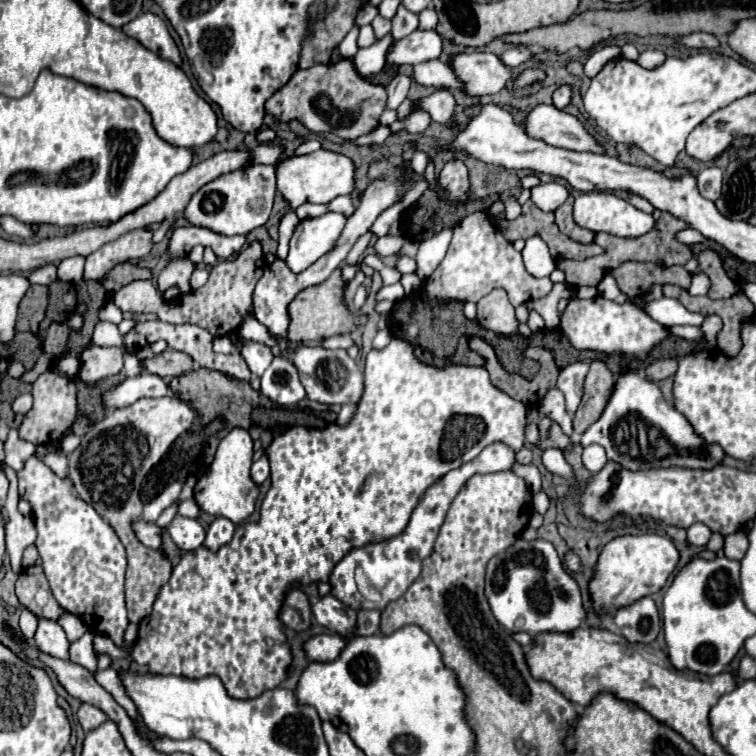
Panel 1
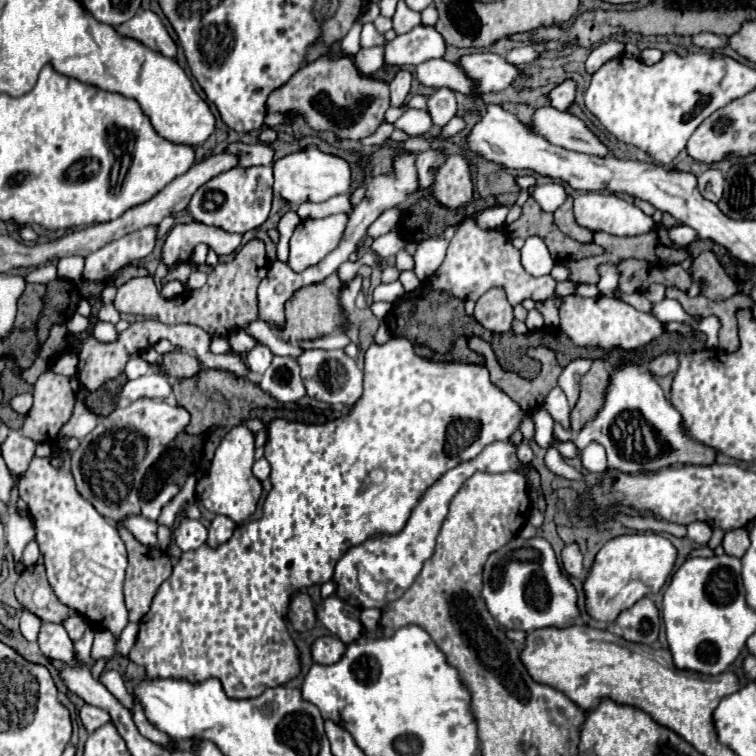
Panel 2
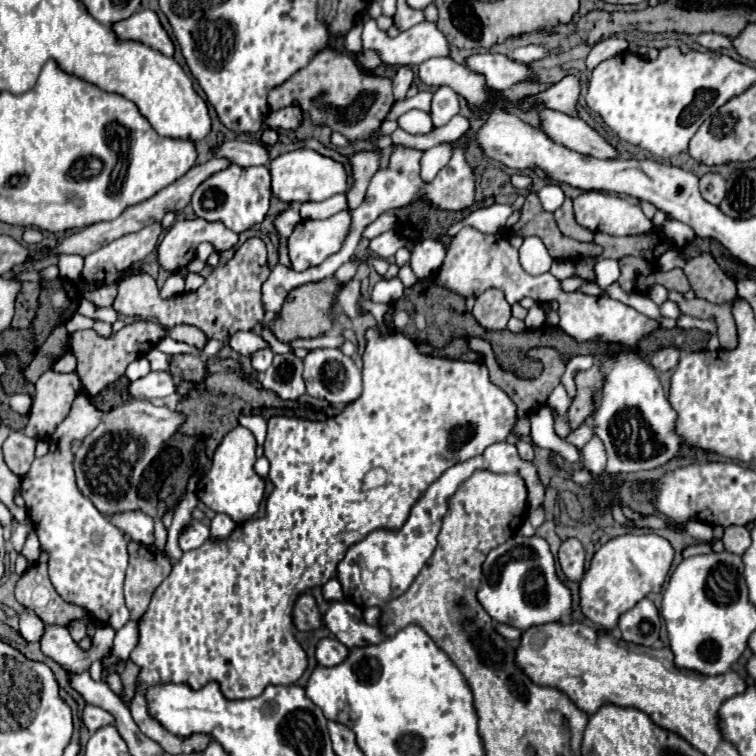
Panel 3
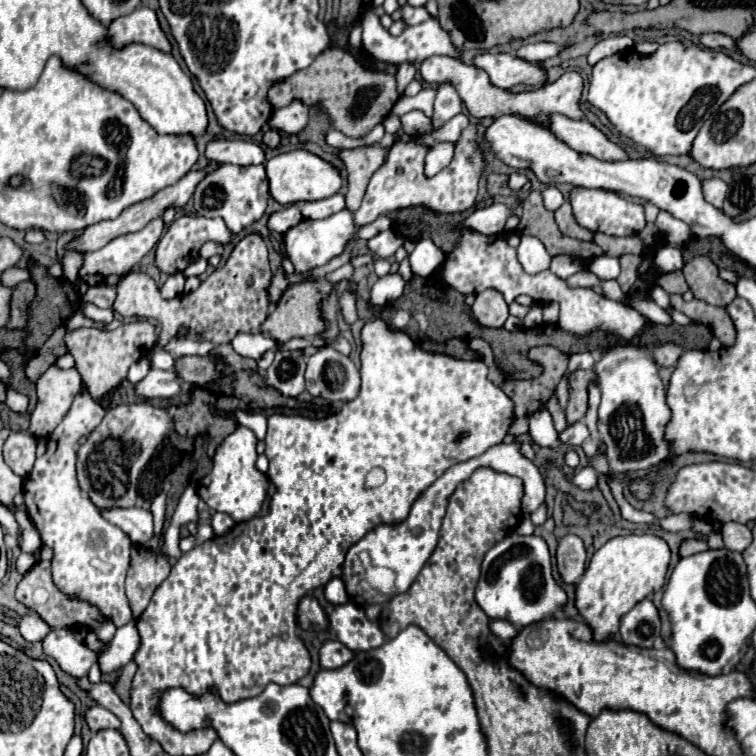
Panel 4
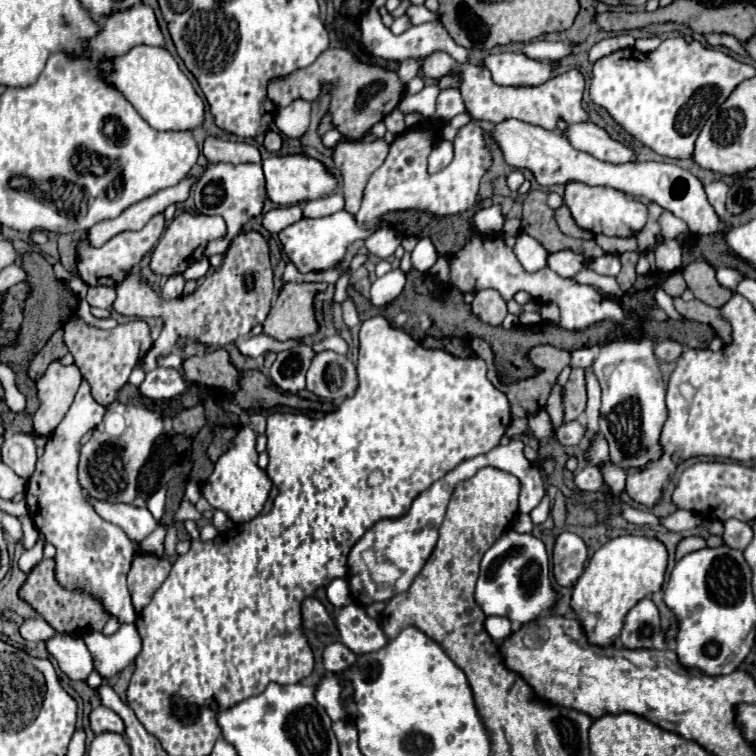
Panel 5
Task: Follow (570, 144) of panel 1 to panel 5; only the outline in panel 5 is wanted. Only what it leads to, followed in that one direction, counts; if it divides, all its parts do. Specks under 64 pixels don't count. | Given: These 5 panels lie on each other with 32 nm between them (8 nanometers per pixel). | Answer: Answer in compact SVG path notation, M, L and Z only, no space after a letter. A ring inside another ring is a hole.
M584 122L584 124L558 124L558 130L570 140L570 144L576 150L588 152L594 158L602 160L602 162L610 162L610 164L628 164L628 160L638 160L636 152L614 140L604 128L596 126L594 122Z

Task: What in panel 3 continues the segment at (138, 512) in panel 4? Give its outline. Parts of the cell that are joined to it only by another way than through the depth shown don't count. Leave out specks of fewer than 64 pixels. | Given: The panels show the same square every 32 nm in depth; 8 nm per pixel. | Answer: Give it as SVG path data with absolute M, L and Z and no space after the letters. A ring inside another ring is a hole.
M142 510L116 512L110 516L110 522L128 534L134 542L152 544L154 542L154 520Z

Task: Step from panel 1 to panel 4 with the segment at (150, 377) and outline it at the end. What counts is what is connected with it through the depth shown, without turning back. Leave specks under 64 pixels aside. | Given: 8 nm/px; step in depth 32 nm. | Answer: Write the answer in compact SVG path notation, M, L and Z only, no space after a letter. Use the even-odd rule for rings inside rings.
M150 370L148 376L136 384L136 396L140 398L172 398L182 390L182 382L174 370Z

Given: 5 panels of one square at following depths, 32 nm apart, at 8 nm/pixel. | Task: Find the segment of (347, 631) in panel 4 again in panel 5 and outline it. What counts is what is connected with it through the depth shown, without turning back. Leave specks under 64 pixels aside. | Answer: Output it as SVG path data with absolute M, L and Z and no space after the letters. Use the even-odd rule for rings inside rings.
M350 604L334 614L334 622L342 642L360 656L360 652L378 652L388 644L380 624L366 614L360 604Z

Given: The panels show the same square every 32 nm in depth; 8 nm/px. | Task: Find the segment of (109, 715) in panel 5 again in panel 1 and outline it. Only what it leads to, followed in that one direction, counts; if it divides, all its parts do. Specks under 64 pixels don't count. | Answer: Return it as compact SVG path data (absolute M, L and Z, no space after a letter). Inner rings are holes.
M82 704L78 710L78 720L80 720L82 728L86 732L90 732L92 728L98 728L100 724L104 724L106 716L104 716L104 712L100 712L100 708L96 708L92 704Z

